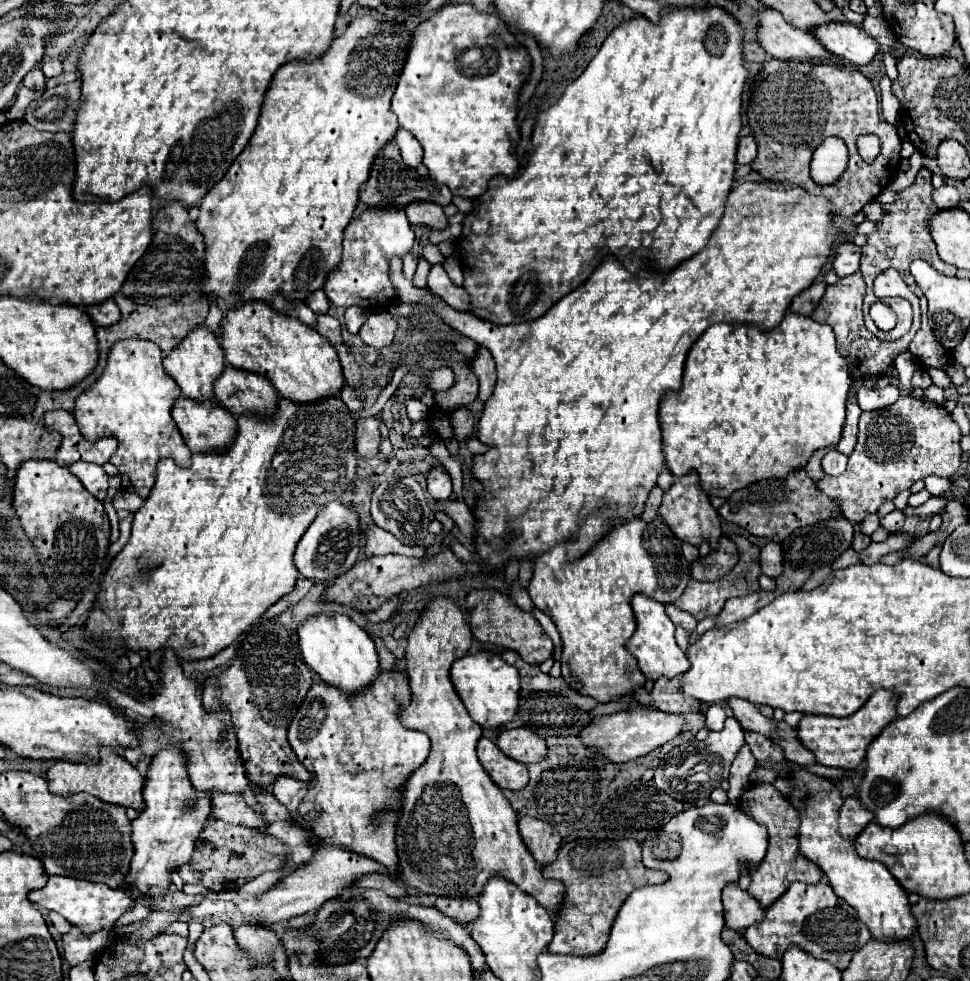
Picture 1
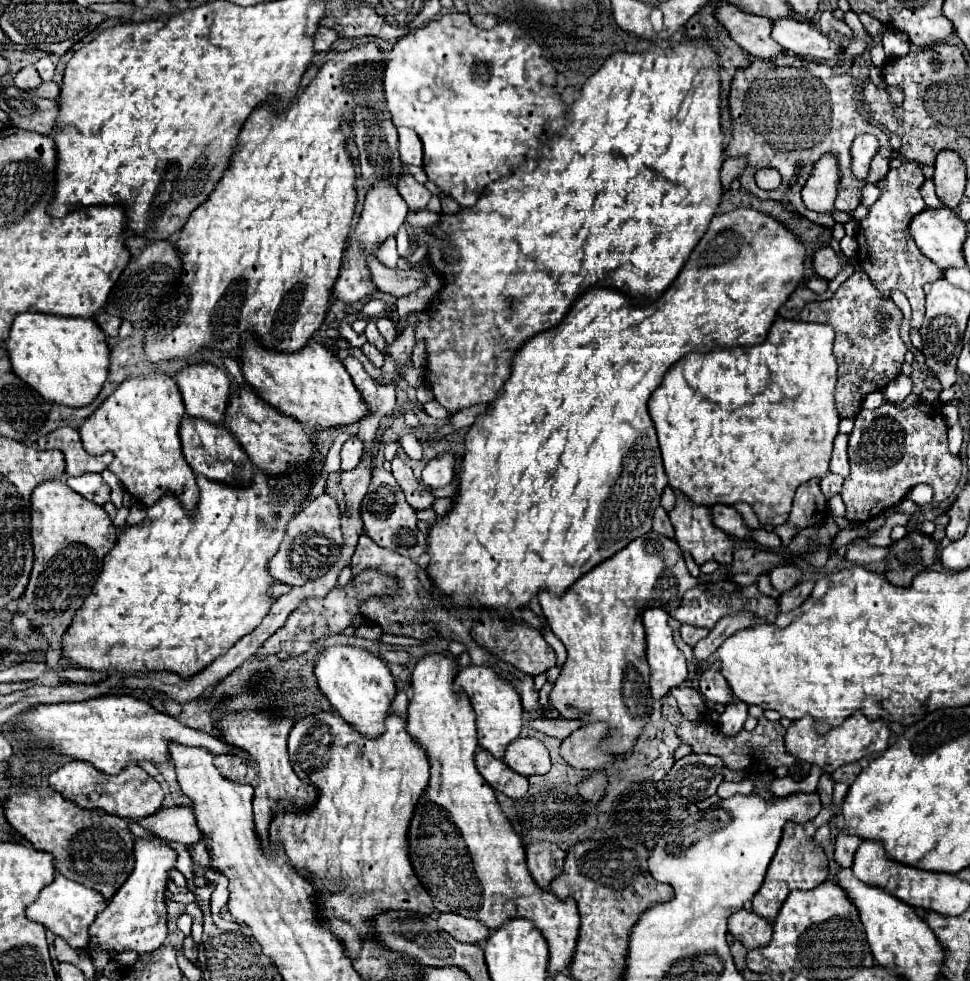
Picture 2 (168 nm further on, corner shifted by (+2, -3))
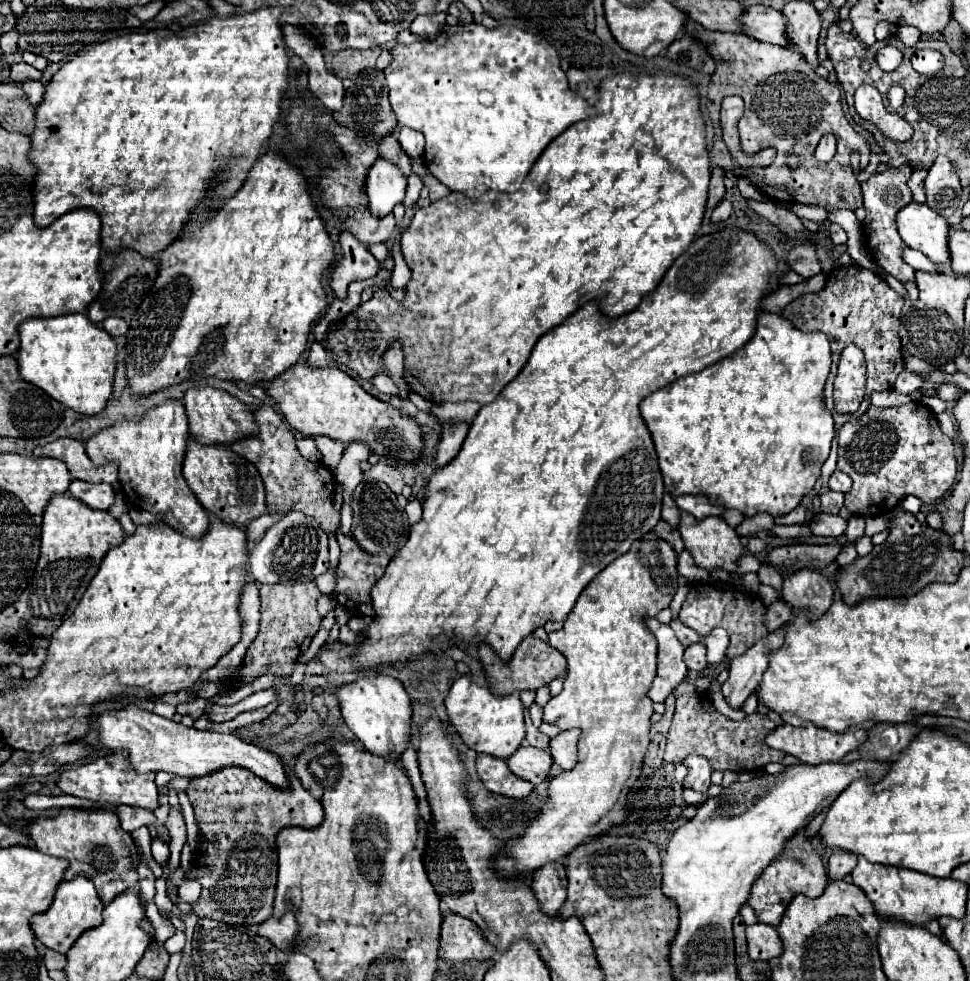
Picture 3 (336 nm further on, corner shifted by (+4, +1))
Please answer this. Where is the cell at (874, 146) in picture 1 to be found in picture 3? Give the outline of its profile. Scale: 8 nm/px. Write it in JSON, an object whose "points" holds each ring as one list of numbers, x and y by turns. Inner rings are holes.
{"points":[[908,164,900,168,888,168,880,174,872,174,866,184,862,184,862,194,864,194,864,208,866,208,866,220,864,220,864,236,866,236,866,248,872,254,872,258,884,266,894,278,906,282,914,282,914,268,910,268,902,260,902,238,898,236,896,230,896,212,904,208,906,204,912,202,912,194,908,188,908,178,912,174,912,168]]}

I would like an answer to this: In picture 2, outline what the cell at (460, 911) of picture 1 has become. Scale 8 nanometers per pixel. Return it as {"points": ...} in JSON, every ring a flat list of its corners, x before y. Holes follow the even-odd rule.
{"points":[[442,912,438,916,438,926,442,926,448,934,452,934,458,942,470,942,470,944,484,942,490,934,490,930,482,922,452,912]]}

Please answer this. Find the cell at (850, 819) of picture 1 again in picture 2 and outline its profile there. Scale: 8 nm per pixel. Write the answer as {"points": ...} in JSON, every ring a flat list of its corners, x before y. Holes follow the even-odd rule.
{"points":[[840,830,840,834,836,836,836,850,834,850,834,858,840,866,852,866,854,860,854,852,860,846,862,838,858,836,850,836,844,830]]}

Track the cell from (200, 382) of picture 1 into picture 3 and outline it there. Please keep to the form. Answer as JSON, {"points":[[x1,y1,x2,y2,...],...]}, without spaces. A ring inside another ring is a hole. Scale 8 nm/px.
{"points":[[192,388,184,396,184,408,190,424,190,436,196,438,200,444,234,444,236,440,244,440,248,436,258,434,258,426,254,420,252,410,240,402,238,398,232,398,224,390,216,388]]}

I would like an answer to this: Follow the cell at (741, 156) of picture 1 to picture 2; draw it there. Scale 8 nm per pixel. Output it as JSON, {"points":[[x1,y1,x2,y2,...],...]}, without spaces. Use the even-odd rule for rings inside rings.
{"points":[[726,158,726,160,724,160,722,172,720,172,724,190,728,190,730,182,732,182,732,180,736,180,736,178,746,170,746,166,748,166,748,164,746,164,746,160,744,160,744,158]]}

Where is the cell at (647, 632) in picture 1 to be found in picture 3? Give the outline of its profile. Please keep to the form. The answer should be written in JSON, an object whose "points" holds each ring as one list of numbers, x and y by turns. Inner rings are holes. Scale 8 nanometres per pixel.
{"points":[[646,618,646,626,658,640,658,674,654,678,652,688,648,690,648,698,652,698,654,702,664,702,668,694,688,674,688,668,682,660,684,646,680,644,680,640,668,624,658,622,656,618]]}

